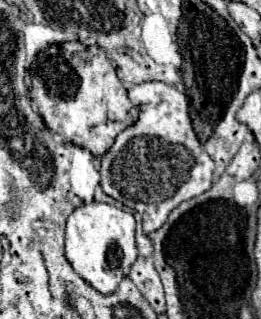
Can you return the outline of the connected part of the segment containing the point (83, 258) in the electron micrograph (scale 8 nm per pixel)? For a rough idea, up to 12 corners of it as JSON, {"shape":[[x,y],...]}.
{"shape":[[90,202],[66,222],[66,258],[112,294],[138,256],[134,214]]}

